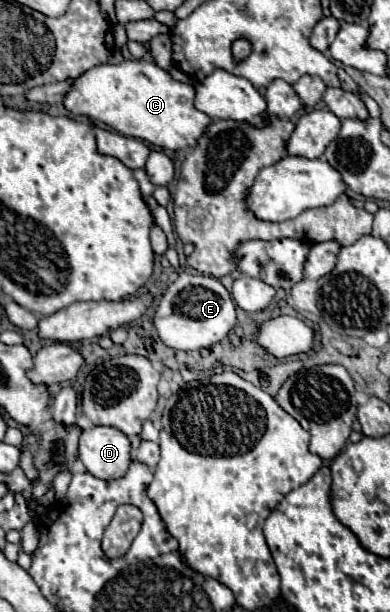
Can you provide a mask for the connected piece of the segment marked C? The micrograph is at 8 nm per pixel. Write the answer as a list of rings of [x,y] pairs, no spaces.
[[[124,60],[120,64],[98,64],[82,72],[64,96],[64,108],[72,114],[104,122],[116,132],[146,140],[148,144],[182,150],[202,136],[210,118],[194,108],[194,88],[174,80],[166,70],[148,60]]]

